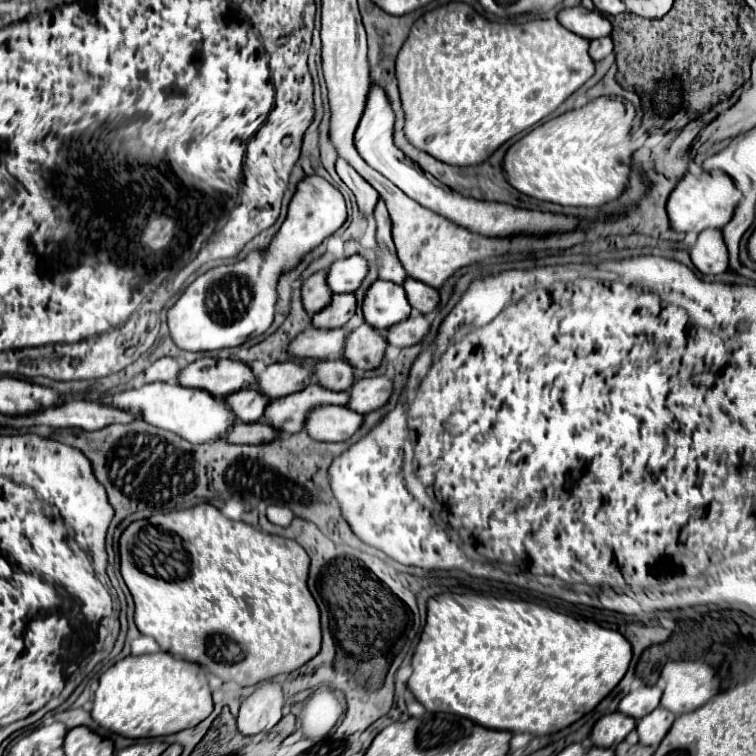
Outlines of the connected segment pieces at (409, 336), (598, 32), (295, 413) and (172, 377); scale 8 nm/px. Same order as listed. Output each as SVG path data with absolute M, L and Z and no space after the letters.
M413 310L411 316L405 322L399 322L397 326L391 326L387 330L385 338L387 338L389 344L405 348L405 346L417 344L427 334L427 330L429 330L429 324L423 318L423 314L417 312L417 310Z
M583 6L559 10L557 20L573 34L587 40L595 40L611 34L611 22L605 16L601 16L597 10L587 10Z
M305 386L305 390L299 390L297 394L287 394L285 398L271 400L269 406L265 406L263 422L275 428L281 434L295 434L303 430L305 418L311 408L321 404L337 404L345 406L349 402L347 392L333 392L323 386Z
M161 358L157 362L153 362L147 370L145 370L145 382L177 382L177 374L179 374L179 366L173 358Z

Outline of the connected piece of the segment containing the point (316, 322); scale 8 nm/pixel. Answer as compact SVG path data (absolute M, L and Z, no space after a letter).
M335 294L333 302L325 306L325 310L319 310L313 314L313 328L329 330L329 328L341 328L355 312L355 296L353 294Z

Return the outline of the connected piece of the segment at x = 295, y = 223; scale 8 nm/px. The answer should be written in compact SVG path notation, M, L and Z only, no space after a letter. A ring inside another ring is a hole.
M305 176L297 184L297 192L293 194L293 198L289 202L289 214L287 214L281 230L273 238L267 254L251 252L241 262L235 262L235 264L229 264L229 266L211 268L209 272L197 276L195 282L189 284L185 288L185 292L177 298L177 302L167 310L167 326L169 326L171 340L181 350L199 352L199 350L221 350L221 348L241 346L247 338L263 334L271 326L273 316L275 316L277 280L279 280L279 276L283 272L291 270L303 258L303 254L307 254L309 250L319 246L335 230L339 230L341 224L345 222L345 218L347 218L347 210L345 210L345 200L343 200L341 192L335 186L331 186L321 176Z

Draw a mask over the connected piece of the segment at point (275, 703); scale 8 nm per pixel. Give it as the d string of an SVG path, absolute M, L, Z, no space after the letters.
M263 684L243 704L237 716L239 732L245 736L261 734L271 730L281 720L283 692L279 684Z

